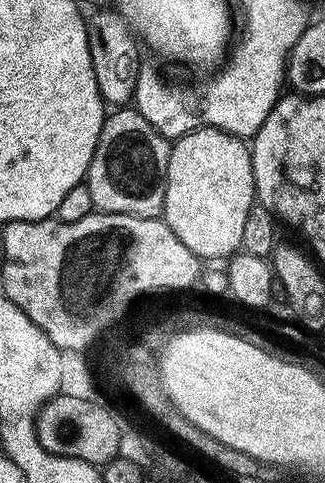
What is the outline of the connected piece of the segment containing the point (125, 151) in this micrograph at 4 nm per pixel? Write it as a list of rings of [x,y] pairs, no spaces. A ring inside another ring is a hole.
[[[118,107],[107,116],[102,123],[102,130],[98,136],[96,143],[96,151],[90,160],[90,166],[86,172],[84,183],[88,187],[88,191],[92,191],[92,203],[95,210],[104,213],[123,213],[124,215],[136,215],[137,217],[157,217],[163,216],[162,208],[164,207],[164,195],[166,194],[166,172],[168,171],[168,159],[170,158],[171,142],[160,131],[156,131],[156,127],[152,127],[152,123],[148,123],[148,119],[144,119],[144,115],[140,115],[137,109],[133,107]]]

